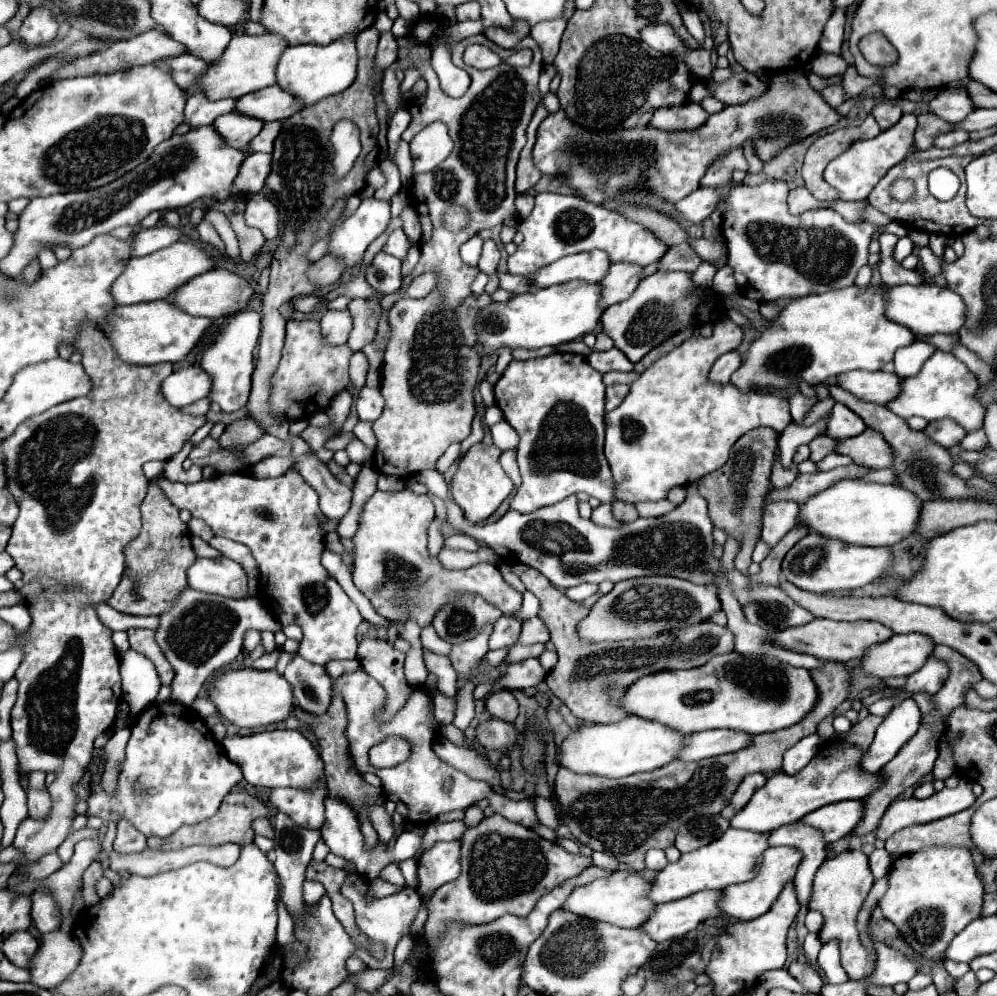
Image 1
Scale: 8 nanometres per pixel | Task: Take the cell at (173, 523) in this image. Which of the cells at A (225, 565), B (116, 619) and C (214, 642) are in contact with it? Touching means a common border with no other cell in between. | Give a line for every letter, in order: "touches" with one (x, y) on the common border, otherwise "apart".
A: touches (186, 571)
B: touches (130, 614)
C: touches (175, 601)

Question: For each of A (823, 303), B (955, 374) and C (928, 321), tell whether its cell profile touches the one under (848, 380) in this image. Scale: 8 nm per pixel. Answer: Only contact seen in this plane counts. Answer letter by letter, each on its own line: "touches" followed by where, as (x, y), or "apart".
A: touches (860, 369)
B: touches (898, 394)
C: apart

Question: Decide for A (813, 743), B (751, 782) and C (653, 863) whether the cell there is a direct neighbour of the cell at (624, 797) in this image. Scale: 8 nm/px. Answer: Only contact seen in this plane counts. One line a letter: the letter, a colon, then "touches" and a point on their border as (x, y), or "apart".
A: touches (792, 746)
B: touches (739, 785)
C: touches (647, 851)

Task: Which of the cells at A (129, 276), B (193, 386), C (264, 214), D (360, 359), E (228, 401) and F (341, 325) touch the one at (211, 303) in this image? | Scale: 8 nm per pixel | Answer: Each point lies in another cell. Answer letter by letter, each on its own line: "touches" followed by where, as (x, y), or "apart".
A: touches (190, 280)
B: apart
C: apart
D: apart
E: touches (237, 312)
F: apart

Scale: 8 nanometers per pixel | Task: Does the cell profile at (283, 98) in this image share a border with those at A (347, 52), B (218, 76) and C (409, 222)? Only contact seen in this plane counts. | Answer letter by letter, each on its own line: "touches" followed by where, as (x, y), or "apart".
A: touches (291, 94)
B: touches (256, 90)
C: apart

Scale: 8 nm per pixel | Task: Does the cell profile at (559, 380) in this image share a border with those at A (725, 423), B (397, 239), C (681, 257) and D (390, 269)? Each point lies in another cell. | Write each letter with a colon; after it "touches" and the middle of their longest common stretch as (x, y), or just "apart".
A: touches (606, 458)
B: apart
C: apart
D: apart

